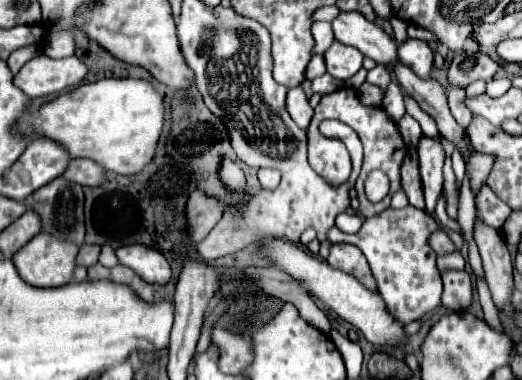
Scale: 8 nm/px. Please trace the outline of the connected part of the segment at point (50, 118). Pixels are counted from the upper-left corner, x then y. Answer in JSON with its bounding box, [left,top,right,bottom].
[29,78,165,176]

